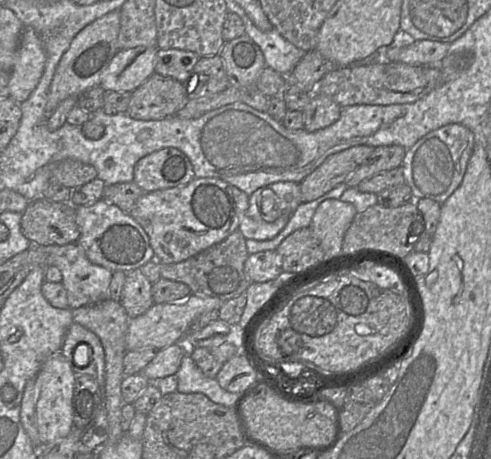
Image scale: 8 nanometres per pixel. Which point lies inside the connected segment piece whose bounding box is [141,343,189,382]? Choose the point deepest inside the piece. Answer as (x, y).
(167, 360)

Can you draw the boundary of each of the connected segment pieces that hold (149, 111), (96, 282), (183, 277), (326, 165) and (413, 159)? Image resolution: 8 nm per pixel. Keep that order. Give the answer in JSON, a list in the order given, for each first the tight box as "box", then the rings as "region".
[{"box":[126,73,186,120],"region":[[[154,73],[131,92],[126,114],[136,120],[159,120],[174,115],[186,102],[184,83]]]},{"box":[44,243,113,309],"region":[[[77,243],[45,245],[44,251],[47,253],[47,266],[55,266],[62,273],[61,283],[67,292],[68,308],[75,309],[109,299],[113,271],[92,263]]]},{"box":[160,231,251,301],"region":[[[238,231],[223,241],[178,263],[160,263],[161,278],[182,282],[189,286],[191,294],[204,295],[227,301],[246,292],[251,282],[244,272],[244,263],[249,256],[245,237]]]},{"box":[300,145,374,202],"region":[[[356,145],[333,153],[300,183],[301,202],[310,202],[344,182],[372,153],[374,147]]]},{"box":[399,123,474,205],"region":[[[452,123],[430,131],[417,140],[410,148],[406,149],[399,167],[403,172],[404,183],[411,189],[412,198],[427,198],[440,205],[443,204],[460,185],[474,144],[474,135],[467,127],[461,124]]]}]

